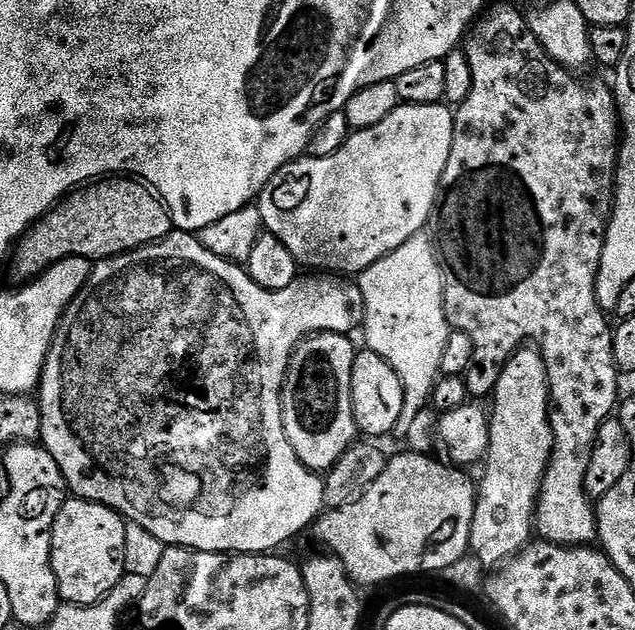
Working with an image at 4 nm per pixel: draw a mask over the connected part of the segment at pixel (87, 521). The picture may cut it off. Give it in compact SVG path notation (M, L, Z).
M67 499L61 504L51 535L51 567L55 571L59 595L65 605L94 605L121 582L126 574L123 551L126 524L121 514L94 501Z

